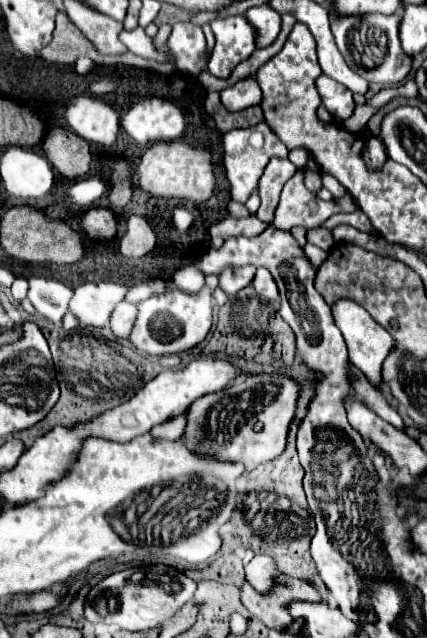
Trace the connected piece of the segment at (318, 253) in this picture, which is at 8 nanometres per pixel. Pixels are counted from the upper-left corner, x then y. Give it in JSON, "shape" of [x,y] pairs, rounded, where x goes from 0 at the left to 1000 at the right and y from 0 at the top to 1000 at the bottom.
{"shape":[[[717,382],[717,386],[712,386],[712,398],[717,398],[721,411],[726,411],[740,423],[745,423],[745,420],[754,417],[754,411],[763,411],[763,404],[768,404],[768,398],[763,398],[754,389],[735,386],[735,382]]]}

